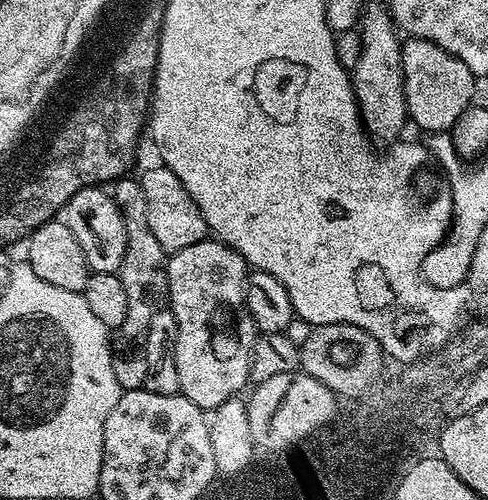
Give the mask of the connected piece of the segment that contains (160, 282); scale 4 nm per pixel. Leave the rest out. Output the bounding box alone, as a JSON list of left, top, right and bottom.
[110,178,168,392]

